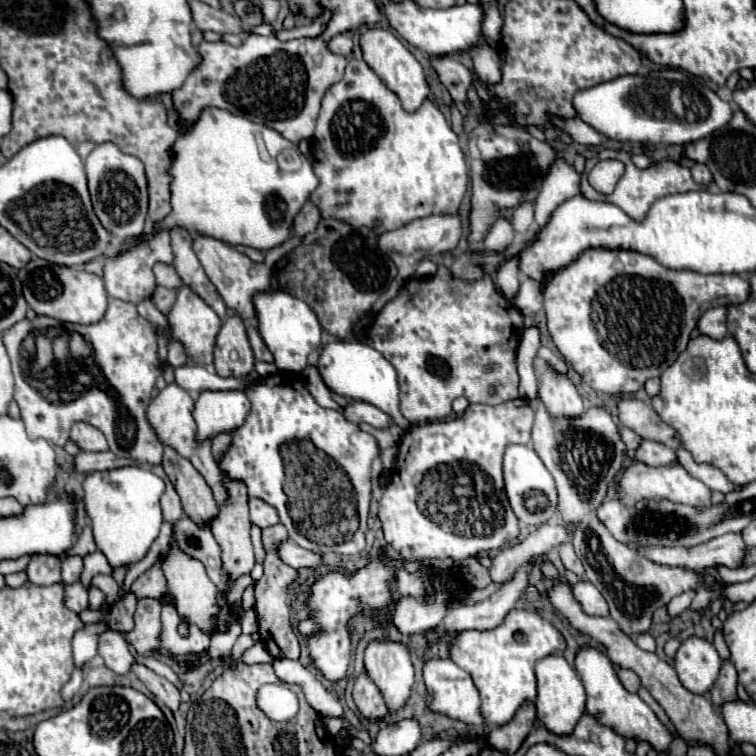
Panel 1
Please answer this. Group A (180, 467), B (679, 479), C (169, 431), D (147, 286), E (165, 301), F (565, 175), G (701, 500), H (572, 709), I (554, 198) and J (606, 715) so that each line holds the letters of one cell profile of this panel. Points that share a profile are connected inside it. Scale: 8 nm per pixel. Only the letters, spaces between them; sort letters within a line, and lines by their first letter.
A
B G
C
D
E
F I
H
J

